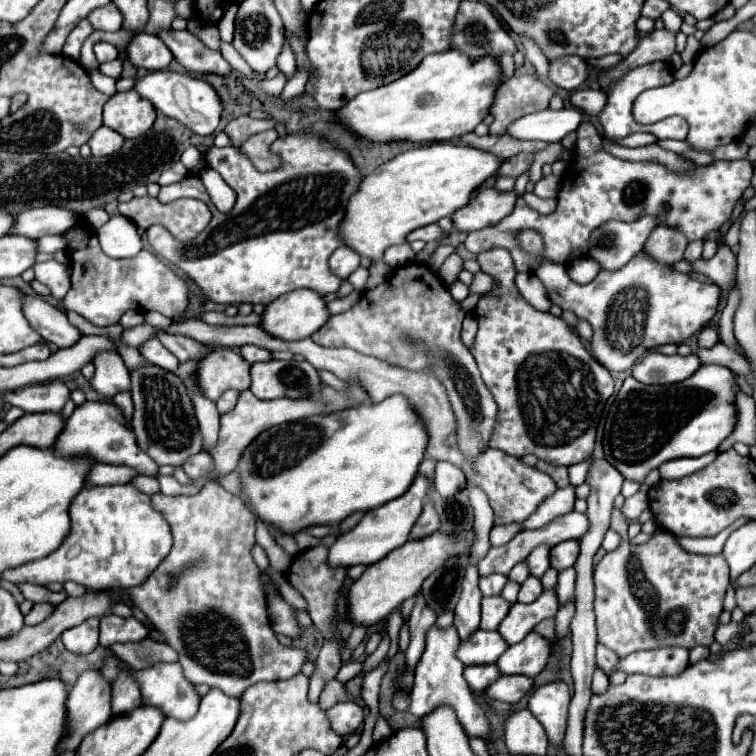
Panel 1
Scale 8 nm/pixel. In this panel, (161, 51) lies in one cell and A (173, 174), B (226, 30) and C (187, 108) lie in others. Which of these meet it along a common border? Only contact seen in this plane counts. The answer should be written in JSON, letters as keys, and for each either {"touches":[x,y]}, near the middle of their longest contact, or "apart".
{"A":"apart","B":"apart","C":{"touches":[159,70]}}

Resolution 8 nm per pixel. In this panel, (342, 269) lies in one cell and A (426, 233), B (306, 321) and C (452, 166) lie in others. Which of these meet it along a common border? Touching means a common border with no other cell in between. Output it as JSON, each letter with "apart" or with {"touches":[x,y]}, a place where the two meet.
{"A":"apart","B":"apart","C":{"touches":[353,249]}}

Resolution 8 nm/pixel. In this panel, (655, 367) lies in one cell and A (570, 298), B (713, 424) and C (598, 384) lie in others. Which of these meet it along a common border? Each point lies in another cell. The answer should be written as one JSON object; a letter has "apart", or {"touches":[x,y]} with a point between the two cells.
{"A":{"touches":[639,358]},"B":{"touches":[664,384]},"C":"apart"}

